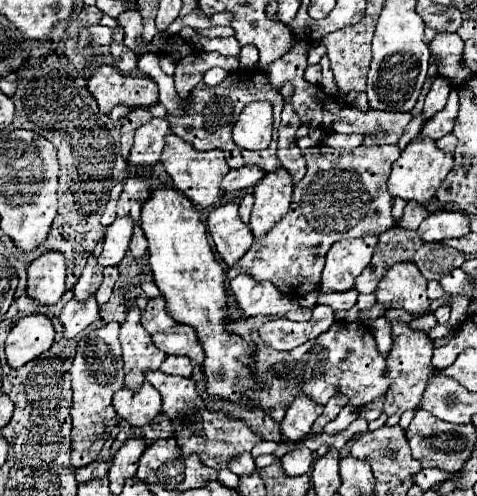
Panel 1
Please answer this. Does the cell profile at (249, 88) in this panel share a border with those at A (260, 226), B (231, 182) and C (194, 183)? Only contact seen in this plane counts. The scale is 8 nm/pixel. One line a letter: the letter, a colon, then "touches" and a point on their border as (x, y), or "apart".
A: touches (272, 171)
B: touches (248, 166)
C: touches (203, 150)

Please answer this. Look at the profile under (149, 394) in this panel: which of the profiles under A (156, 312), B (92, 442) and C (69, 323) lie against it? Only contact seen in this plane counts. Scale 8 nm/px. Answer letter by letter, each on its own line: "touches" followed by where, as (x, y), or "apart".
A: apart
B: touches (112, 402)
C: apart

